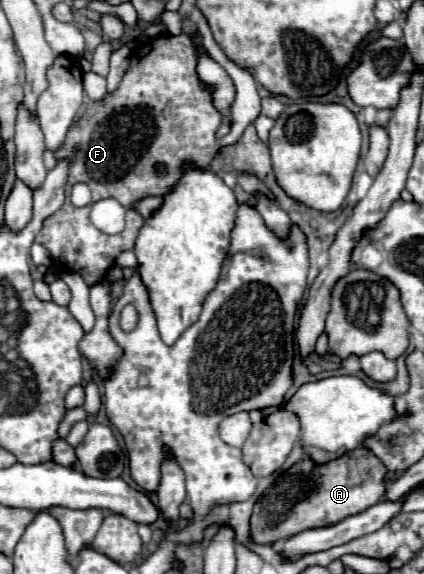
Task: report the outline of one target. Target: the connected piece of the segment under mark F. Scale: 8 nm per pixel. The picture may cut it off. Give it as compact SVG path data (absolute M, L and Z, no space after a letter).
M190 17L182 19L180 35L162 35L150 43L144 43L130 55L130 67L124 73L118 89L108 93L104 99L90 103L74 127L68 131L62 147L54 153L56 161L70 161L66 195L70 197L70 189L76 183L88 183L92 189L92 203L112 197L120 201L124 207L130 203L148 197L148 195L164 195L172 185L176 185L180 177L182 163L196 163L200 167L208 167L218 141L216 131L222 123L222 113L214 109L210 101L210 89L198 81L198 57L204 53L204 47L194 45L196 25Z

